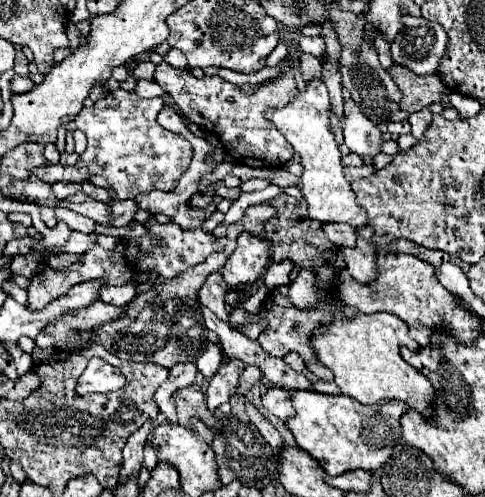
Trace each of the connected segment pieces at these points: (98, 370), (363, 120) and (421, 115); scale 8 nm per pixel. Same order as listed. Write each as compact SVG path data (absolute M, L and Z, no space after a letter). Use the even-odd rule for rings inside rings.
M90 359L90 365L78 379L76 391L80 395L110 393L124 387L124 383L126 383L124 375L118 369L114 369L110 363L106 363L104 359Z
M344 99L344 119L338 125L342 129L344 143L350 147L352 153L370 157L380 153L380 129L366 115L362 115L360 107L352 99Z
M428 107L422 109L422 111L410 114L409 123L411 125L411 134L416 140L420 140L423 132L430 124L433 113Z

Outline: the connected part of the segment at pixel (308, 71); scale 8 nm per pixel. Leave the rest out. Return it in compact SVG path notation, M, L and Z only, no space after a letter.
M302 55L300 57L300 67L302 67L302 75L304 79L322 79L320 77L320 69L322 69L322 59L316 59L314 55Z

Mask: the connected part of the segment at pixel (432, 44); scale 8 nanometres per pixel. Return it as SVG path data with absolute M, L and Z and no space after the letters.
M406 15L402 23L402 31L390 45L394 63L408 67L416 75L436 73L448 43L446 31L424 17Z

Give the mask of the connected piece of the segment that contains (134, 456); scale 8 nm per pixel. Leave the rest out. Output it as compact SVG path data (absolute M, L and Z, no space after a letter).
M148 421L128 437L128 443L124 445L124 451L122 451L124 453L124 465L122 465L122 471L120 471L120 481L126 481L130 475L140 473L142 461L144 461L142 449L144 449L148 435L152 433L152 427L154 427L154 423Z

